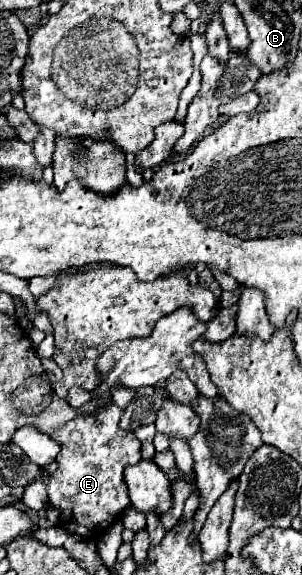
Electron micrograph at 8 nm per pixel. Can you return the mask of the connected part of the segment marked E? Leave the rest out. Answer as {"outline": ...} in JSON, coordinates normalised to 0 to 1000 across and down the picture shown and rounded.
{"outline":[[[368,696],[315,722],[248,725],[169,757],[202,774],[202,784],[189,791],[195,812],[175,823],[156,857],[162,871],[202,885],[195,913],[228,927],[328,934],[427,878],[407,819],[414,812],[467,802],[467,777],[440,753],[394,746],[401,718],[407,715]]]}

